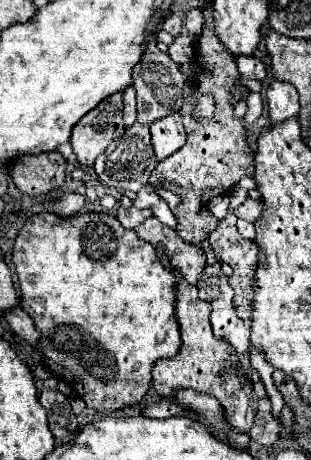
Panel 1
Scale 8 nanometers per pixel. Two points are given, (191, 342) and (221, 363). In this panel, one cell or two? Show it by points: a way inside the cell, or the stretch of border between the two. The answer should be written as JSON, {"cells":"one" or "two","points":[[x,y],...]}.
{"cells":"one","points":[[205,346],[217,364]]}

